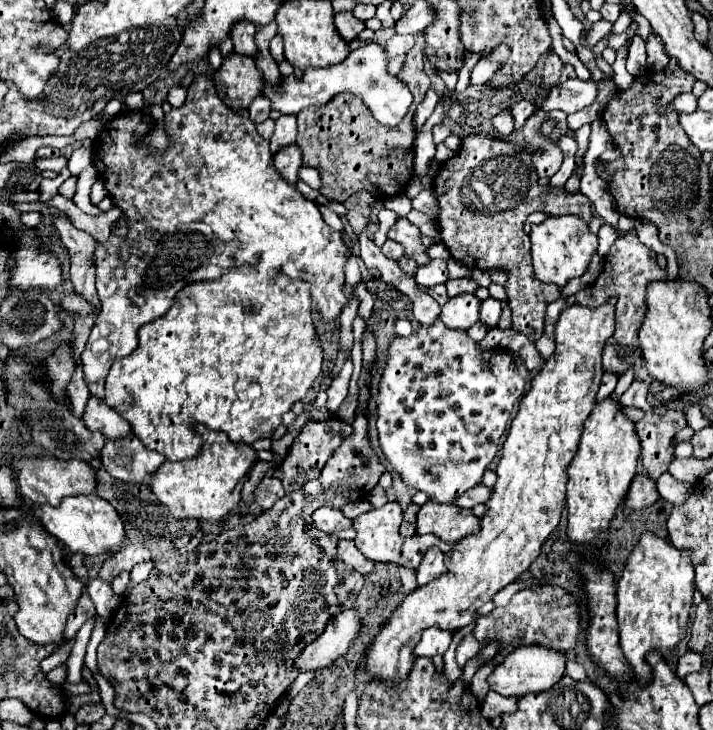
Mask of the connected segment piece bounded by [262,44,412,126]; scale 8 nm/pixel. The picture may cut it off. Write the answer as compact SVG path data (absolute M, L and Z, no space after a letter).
M366 44L350 52L346 60L340 64L328 68L306 68L300 80L296 76L288 76L288 78L280 78L278 84L264 82L262 94L272 100L272 110L278 110L282 114L298 114L308 106L324 106L340 92L352 92L368 104L368 108L372 110L374 118L380 124L398 126L412 104L412 94L404 82L398 82L396 76L390 76L386 72L386 66L388 66L388 58L382 46Z

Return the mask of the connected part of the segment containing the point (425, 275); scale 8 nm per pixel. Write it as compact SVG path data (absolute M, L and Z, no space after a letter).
M430 260L424 266L418 266L416 270L416 282L420 286L434 286L434 284L442 284L448 280L448 270L446 270L446 260Z

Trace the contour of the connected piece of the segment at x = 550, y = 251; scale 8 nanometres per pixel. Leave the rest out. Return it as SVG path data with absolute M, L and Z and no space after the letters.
M570 214L570 216L552 216L546 218L542 224L534 224L530 232L532 242L532 262L534 262L534 276L540 282L550 282L560 288L566 286L570 278L576 278L586 272L596 248L598 238L588 230L588 224Z

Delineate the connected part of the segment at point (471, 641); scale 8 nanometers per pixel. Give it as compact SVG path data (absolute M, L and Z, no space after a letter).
M472 634L464 636L464 638L460 640L460 644L458 644L456 650L456 662L458 662L458 666L464 668L464 664L466 664L470 658L474 658L482 648L484 648L484 644L478 642Z

